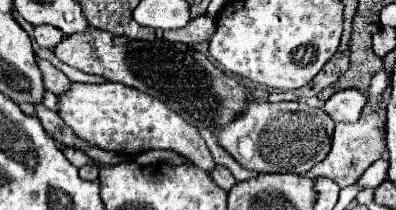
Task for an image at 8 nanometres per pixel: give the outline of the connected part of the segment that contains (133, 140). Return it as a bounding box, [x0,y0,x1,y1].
[59,84,215,172]

